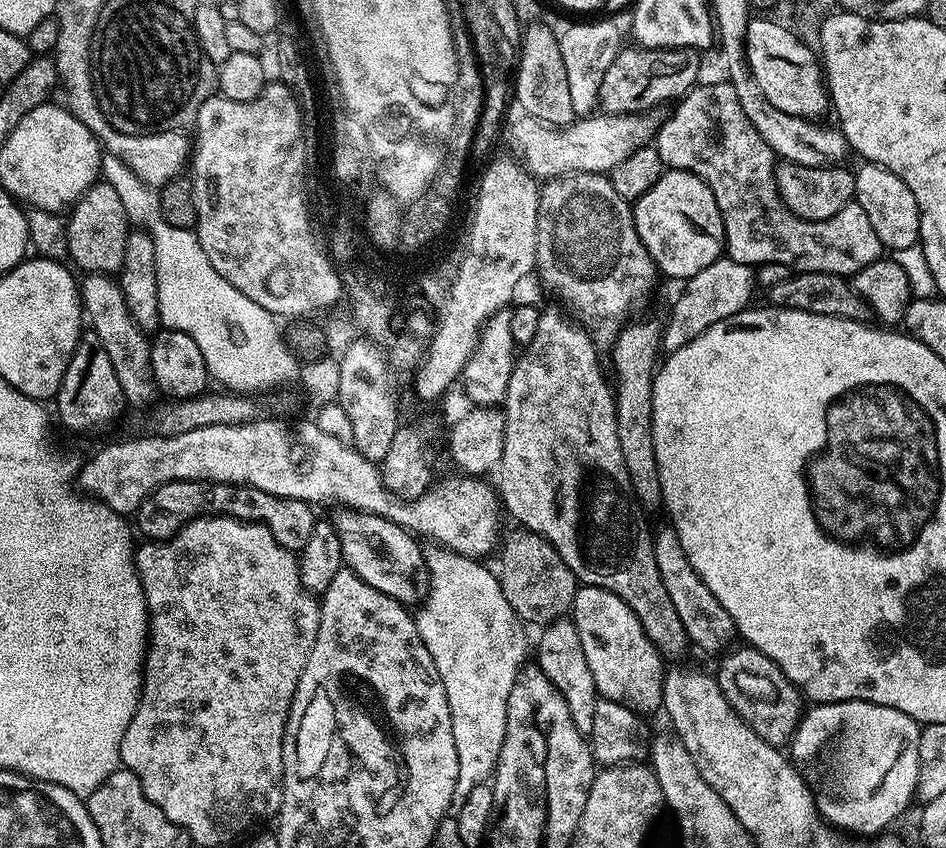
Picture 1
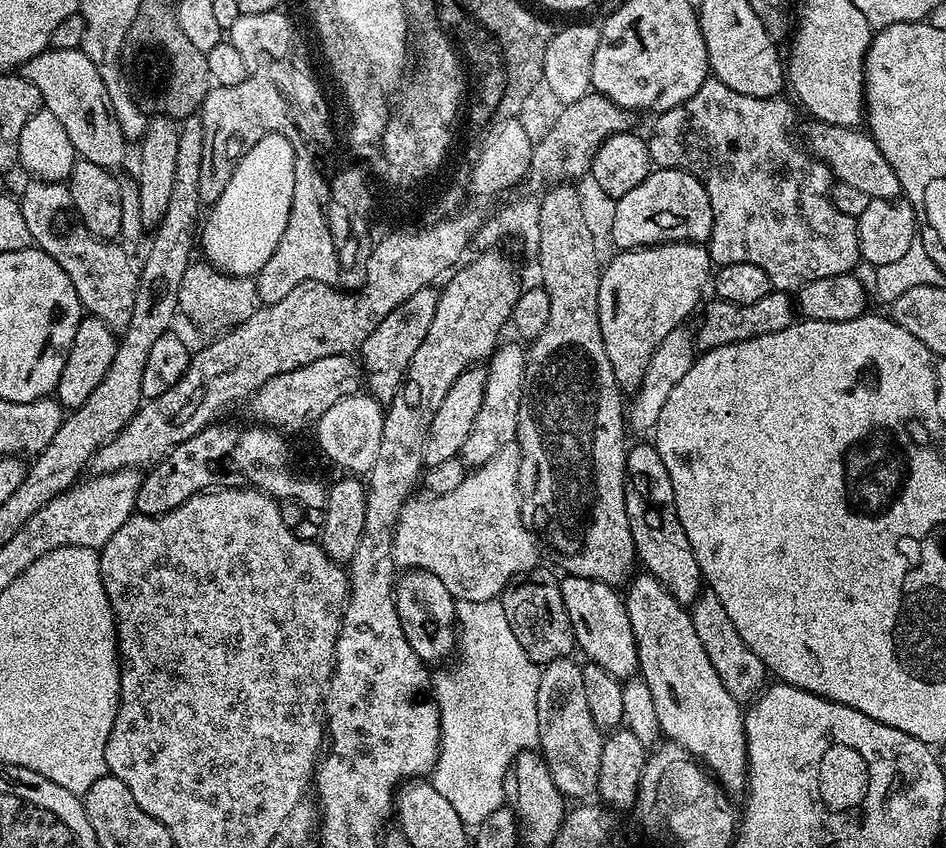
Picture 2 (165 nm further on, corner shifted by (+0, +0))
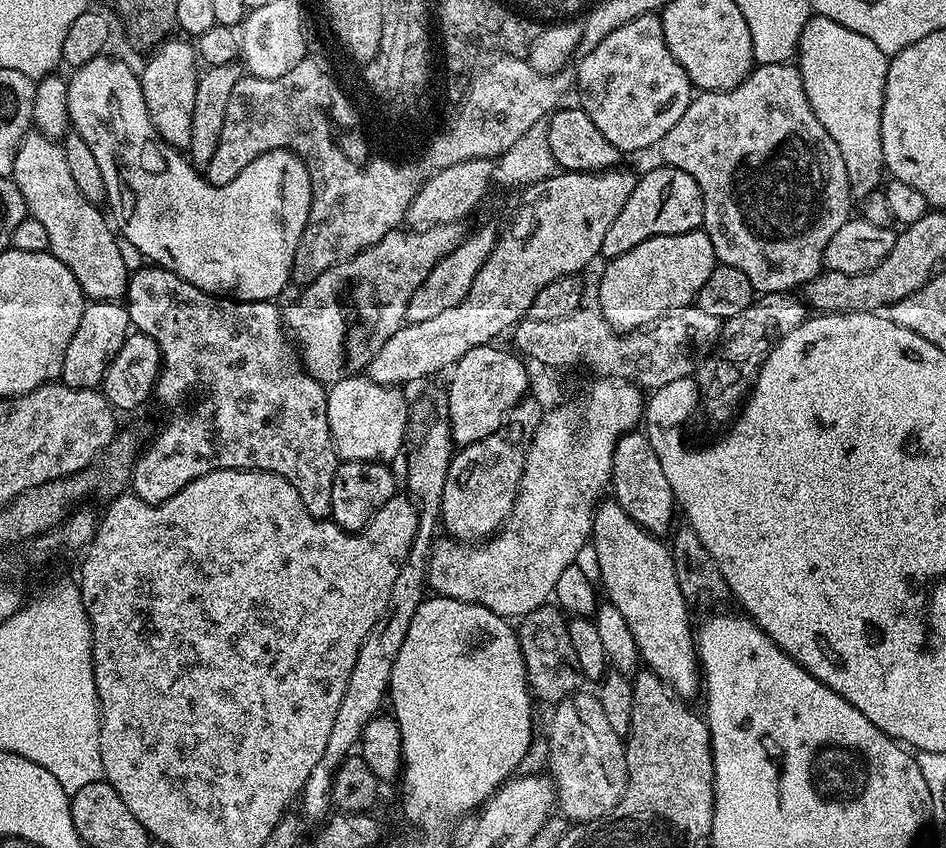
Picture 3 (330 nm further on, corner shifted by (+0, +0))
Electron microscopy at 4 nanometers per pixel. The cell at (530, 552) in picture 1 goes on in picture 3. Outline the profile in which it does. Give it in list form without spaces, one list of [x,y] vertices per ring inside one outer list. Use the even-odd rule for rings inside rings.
[[[547,604],[521,617],[519,624],[516,633],[527,670],[528,687],[533,697],[557,704],[579,691],[584,679],[574,646],[571,645],[565,615],[557,607]]]

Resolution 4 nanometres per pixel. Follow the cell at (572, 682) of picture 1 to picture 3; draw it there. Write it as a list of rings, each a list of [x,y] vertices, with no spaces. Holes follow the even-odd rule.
[[[577,691],[557,703],[551,709],[552,725],[548,728],[547,771],[556,785],[559,811],[569,822],[597,820],[614,810],[628,781],[624,740],[610,726],[595,695],[585,692]]]

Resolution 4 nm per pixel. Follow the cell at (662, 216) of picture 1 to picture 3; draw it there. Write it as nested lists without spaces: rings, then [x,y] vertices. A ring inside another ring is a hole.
[[[659,167],[637,179],[634,194],[626,198],[622,214],[614,218],[614,226],[610,226],[610,230],[606,230],[606,238],[602,238],[601,257],[621,256],[626,250],[646,242],[652,236],[673,236],[683,232],[695,232],[703,225],[704,203],[698,182],[694,182],[690,174],[677,168]]]

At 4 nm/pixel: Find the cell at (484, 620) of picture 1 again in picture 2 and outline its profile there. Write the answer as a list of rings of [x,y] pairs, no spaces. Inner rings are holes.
[[[499,599],[487,600],[486,602],[459,601],[456,606],[456,626],[458,629],[458,647],[455,649],[454,659],[451,661],[453,664],[449,668],[442,669],[440,673],[435,673],[434,676],[434,695],[436,697],[436,705],[440,711],[440,752],[439,758],[436,759],[436,764],[430,774],[430,782],[442,796],[445,796],[452,803],[452,806],[454,806],[467,827],[475,828],[485,821],[494,810],[503,807],[506,800],[504,794],[505,778],[516,757],[521,752],[537,747],[540,739],[540,731],[538,730],[538,686],[540,685],[542,668],[541,665],[531,660],[529,654],[526,654],[521,643],[515,638],[506,610]]]

